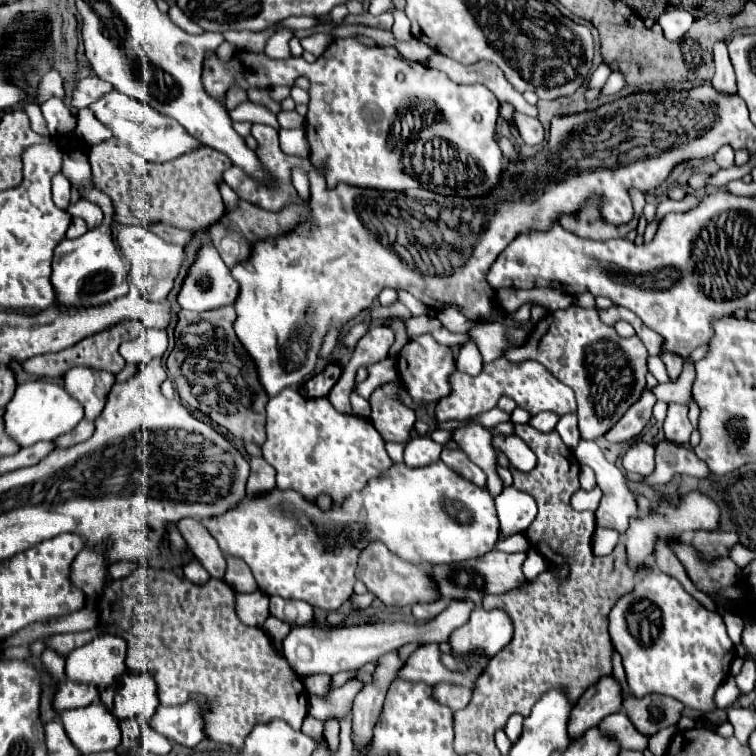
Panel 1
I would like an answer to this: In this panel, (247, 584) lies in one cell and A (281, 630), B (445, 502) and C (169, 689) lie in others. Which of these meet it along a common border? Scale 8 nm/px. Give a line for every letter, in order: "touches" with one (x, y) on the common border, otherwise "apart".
A: apart
B: touches (248, 567)
C: touches (228, 585)

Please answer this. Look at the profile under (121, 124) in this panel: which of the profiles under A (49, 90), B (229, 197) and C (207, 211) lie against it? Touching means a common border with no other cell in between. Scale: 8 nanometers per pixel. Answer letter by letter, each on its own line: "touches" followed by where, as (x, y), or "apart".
A: apart
B: apart
C: touches (149, 160)

